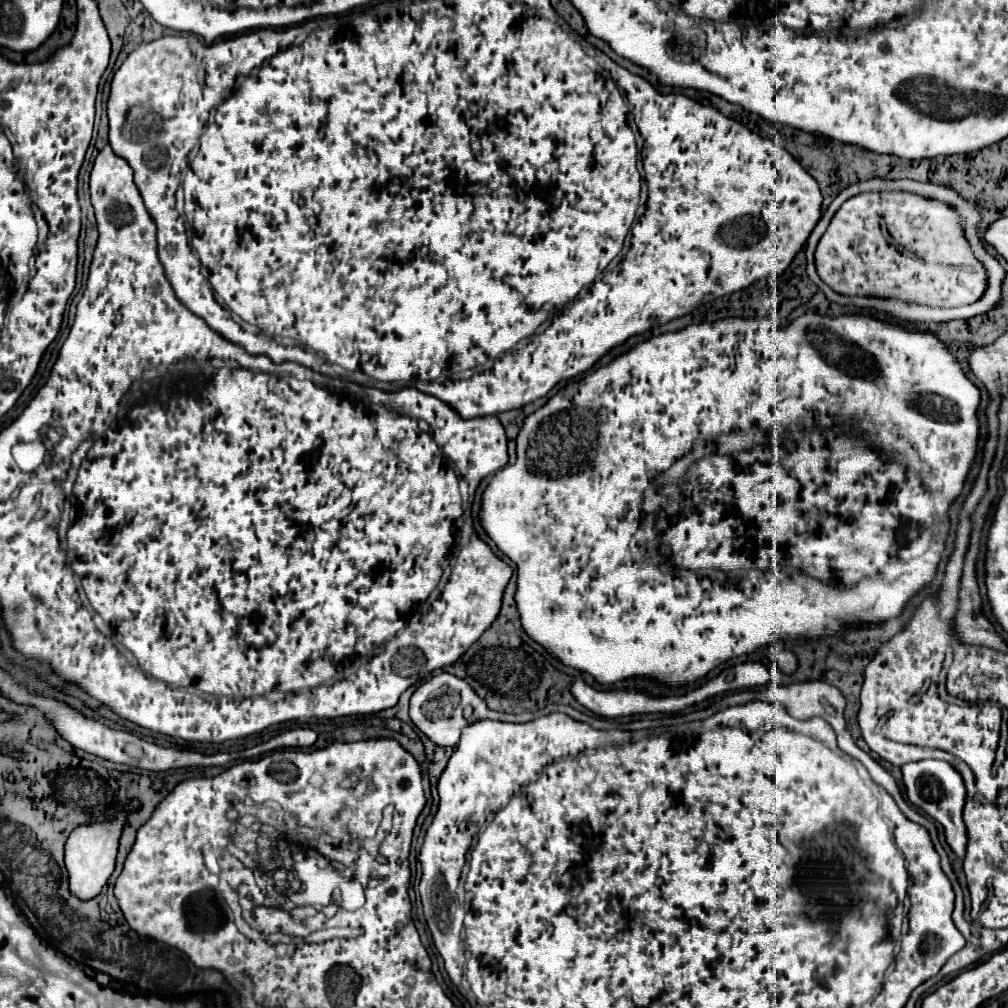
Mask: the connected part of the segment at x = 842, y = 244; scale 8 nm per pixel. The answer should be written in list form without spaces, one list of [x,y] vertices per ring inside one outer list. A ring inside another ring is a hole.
[[[866,180],[842,190],[840,196],[830,204],[828,212],[812,230],[806,244],[806,258],[808,258],[810,280],[826,294],[830,302],[842,306],[874,308],[902,322],[906,322],[906,310],[916,312],[912,304],[932,306],[932,308],[952,308],[976,302],[984,294],[988,278],[984,266],[972,256],[972,250],[966,238],[962,236],[960,218],[956,210],[938,200],[928,200],[904,192],[904,180],[894,180],[894,182]],[[814,250],[816,250],[816,268],[814,268]],[[850,296],[880,296],[880,298],[850,298]],[[882,298],[892,298],[892,300],[882,300]]]

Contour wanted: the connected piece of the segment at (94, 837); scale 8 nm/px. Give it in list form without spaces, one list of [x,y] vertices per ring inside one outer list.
[[[118,812],[114,820],[94,822],[90,826],[78,826],[70,834],[66,842],[66,868],[70,874],[70,890],[74,896],[80,896],[80,900],[90,900],[98,896],[100,890],[106,886],[110,874],[114,872],[118,838],[120,838],[124,820],[126,820],[126,814]]]

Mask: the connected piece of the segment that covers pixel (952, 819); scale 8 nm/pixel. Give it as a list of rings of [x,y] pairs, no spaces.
[[[920,760],[920,762],[908,762],[902,766],[904,774],[904,786],[906,786],[906,796],[908,800],[924,810],[928,816],[932,816],[936,822],[944,826],[946,842],[950,848],[956,852],[958,858],[964,858],[966,854],[966,826],[962,822],[962,808],[964,808],[964,798],[966,798],[966,788],[964,780],[958,774],[956,768],[952,768],[948,762],[942,760]]]

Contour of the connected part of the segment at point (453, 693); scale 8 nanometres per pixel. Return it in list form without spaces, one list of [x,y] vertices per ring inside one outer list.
[[[446,672],[434,674],[422,686],[418,686],[418,690],[410,698],[410,720],[420,732],[424,732],[438,746],[456,746],[456,742],[460,740],[460,730],[466,724],[470,724],[470,720],[474,722],[478,718],[488,718],[488,720],[502,720],[502,722],[530,722],[536,716],[538,712],[504,714],[504,712],[488,710],[486,702],[470,688],[470,684]]]

